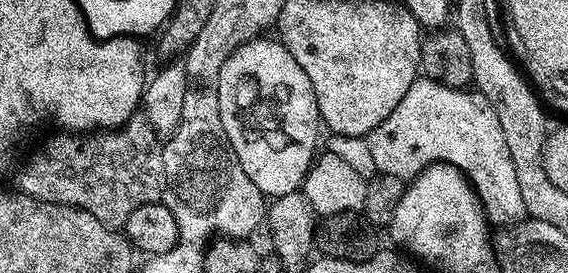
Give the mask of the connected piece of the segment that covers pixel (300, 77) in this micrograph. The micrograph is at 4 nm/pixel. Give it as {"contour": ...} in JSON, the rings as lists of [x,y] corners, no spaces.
{"contour":[[[261,36],[239,46],[222,64],[218,108],[222,128],[226,128],[242,172],[269,199],[297,193],[317,157],[316,137],[322,131],[322,123],[310,76],[302,72],[302,64],[290,56],[284,43]]]}

